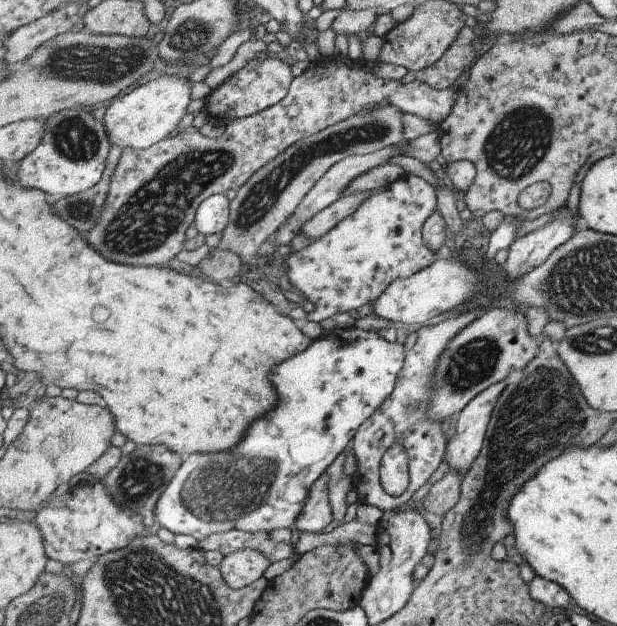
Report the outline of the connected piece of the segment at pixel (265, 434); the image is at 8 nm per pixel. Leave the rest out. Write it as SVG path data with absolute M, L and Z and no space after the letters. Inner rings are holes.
M336 327L332 333L313 339L311 347L279 363L271 371L275 389L279 387L279 395L283 395L287 403L283 403L279 411L267 415L267 419L259 419L259 423L251 427L251 435L247 435L243 445L227 453L191 455L191 459L185 458L165 493L157 501L155 514L160 525L171 532L195 537L222 534L221 531L234 529L251 533L294 529L315 483L335 459L351 446L352 439L363 423L387 399L391 399L399 373L406 366L406 357L403 344L387 341L378 331L358 327Z

